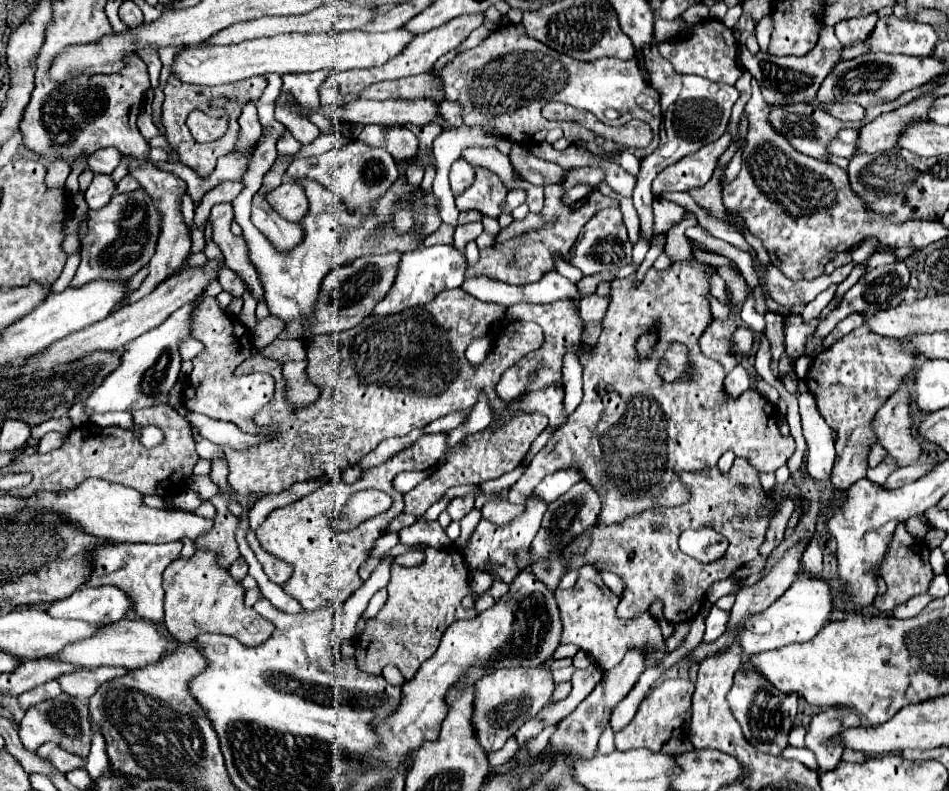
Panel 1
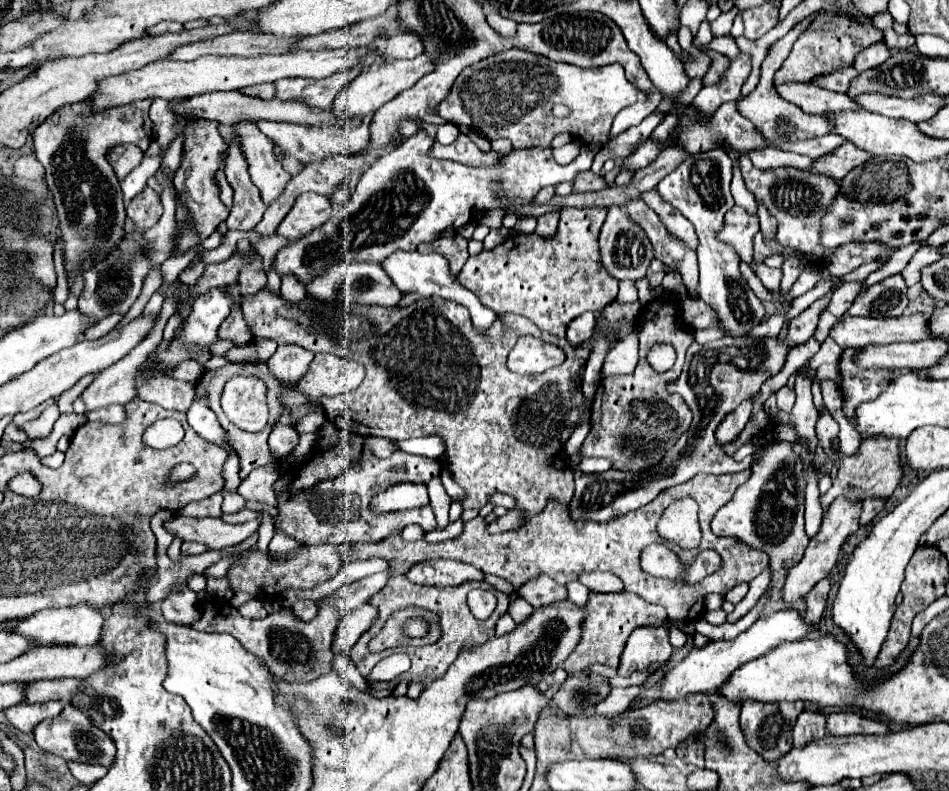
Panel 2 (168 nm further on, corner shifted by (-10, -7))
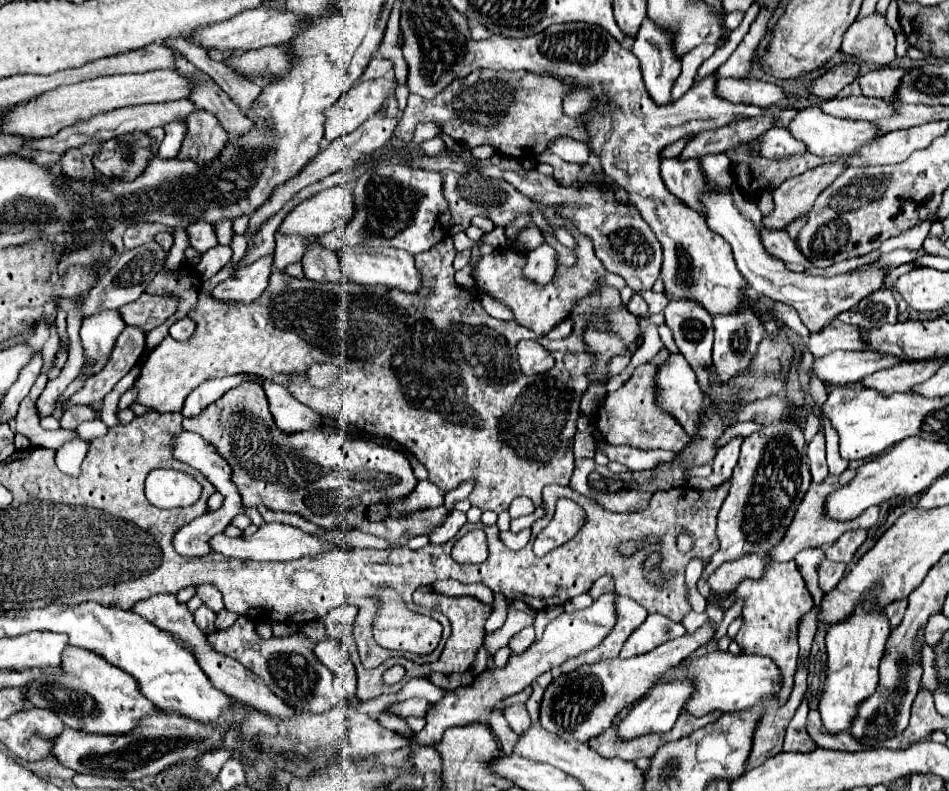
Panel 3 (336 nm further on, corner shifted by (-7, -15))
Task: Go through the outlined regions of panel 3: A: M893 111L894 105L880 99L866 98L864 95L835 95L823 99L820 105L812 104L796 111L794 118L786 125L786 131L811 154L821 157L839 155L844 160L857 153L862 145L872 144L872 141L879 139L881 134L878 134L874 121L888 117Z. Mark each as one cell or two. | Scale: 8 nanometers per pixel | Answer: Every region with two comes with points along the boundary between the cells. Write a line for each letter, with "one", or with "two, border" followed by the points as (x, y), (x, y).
A: two, border (820, 105), (820, 109), (825, 113), (849, 119), (868, 120), (873, 123)

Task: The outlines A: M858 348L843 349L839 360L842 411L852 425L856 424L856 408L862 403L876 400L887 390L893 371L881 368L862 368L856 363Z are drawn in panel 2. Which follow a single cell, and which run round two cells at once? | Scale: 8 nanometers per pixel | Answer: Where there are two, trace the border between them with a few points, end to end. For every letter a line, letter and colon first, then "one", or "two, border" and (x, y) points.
A: one

